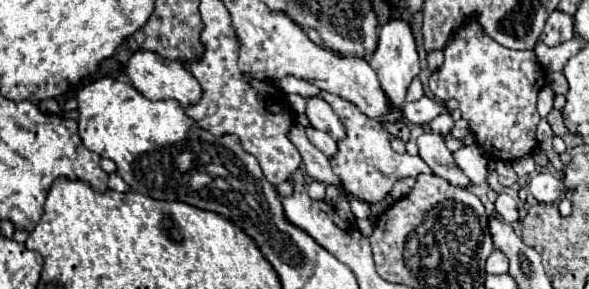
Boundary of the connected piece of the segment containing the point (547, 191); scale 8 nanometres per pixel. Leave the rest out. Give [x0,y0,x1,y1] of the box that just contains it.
[529,172,563,202]

